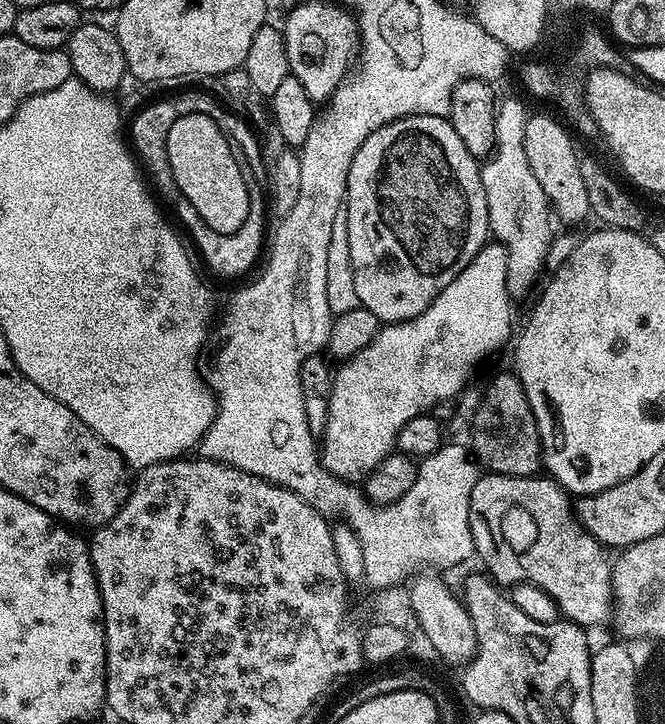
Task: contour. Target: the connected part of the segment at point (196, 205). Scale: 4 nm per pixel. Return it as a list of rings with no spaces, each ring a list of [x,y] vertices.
[[[194,113],[187,114],[187,116],[178,118],[178,122],[174,122],[174,126],[170,126],[170,134],[166,138],[166,154],[170,158],[170,170],[174,174],[174,182],[176,183],[177,193],[182,197],[188,199],[188,204],[193,208],[195,219],[206,222],[211,228],[236,228],[240,225],[240,184],[243,180],[232,180],[232,163],[237,160],[231,143],[223,136],[222,131],[218,130],[218,126],[214,124],[213,118],[206,114]]]

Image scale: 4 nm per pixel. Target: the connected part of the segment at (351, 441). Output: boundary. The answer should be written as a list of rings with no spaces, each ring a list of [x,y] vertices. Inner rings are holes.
[[[485,243],[483,248],[478,250],[478,254],[466,266],[466,270],[462,270],[462,274],[458,274],[458,278],[454,278],[454,282],[450,282],[450,286],[446,286],[446,290],[442,290],[442,294],[438,294],[438,298],[434,298],[434,302],[430,302],[430,306],[426,306],[426,310],[422,310],[422,314],[418,314],[409,320],[403,320],[397,324],[384,324],[379,329],[376,337],[359,353],[359,355],[351,359],[345,359],[335,369],[332,378],[332,397],[330,398],[330,414],[326,422],[326,430],[322,437],[322,447],[319,449],[321,460],[323,460],[326,470],[330,470],[330,474],[334,474],[339,480],[347,480],[349,482],[363,481],[371,472],[373,472],[387,456],[393,455],[396,448],[396,439],[402,430],[402,426],[406,426],[406,422],[410,422],[410,418],[418,418],[433,411],[435,404],[440,404],[443,400],[459,397],[465,388],[469,387],[472,375],[476,372],[476,367],[487,358],[491,352],[496,352],[504,343],[513,335],[512,332],[512,304],[514,298],[508,293],[506,286],[506,258],[508,252],[498,243]]]

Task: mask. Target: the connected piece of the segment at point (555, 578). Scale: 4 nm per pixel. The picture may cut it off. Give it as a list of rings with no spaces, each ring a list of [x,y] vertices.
[[[488,472],[487,474],[477,475],[474,482],[474,490],[470,492],[470,534],[474,538],[474,546],[476,547],[475,555],[480,556],[480,560],[485,564],[487,575],[491,576],[500,586],[513,586],[520,583],[530,583],[536,587],[540,587],[542,591],[550,596],[555,604],[555,611],[559,613],[563,619],[571,620],[572,623],[580,625],[585,630],[591,630],[595,624],[608,624],[610,617],[614,611],[614,601],[612,599],[612,565],[610,563],[609,553],[604,545],[598,543],[593,536],[580,525],[576,518],[573,501],[570,499],[569,493],[565,492],[555,480],[551,478],[543,478],[540,480],[539,475],[534,476],[507,476],[506,474],[498,474],[497,472]]]

